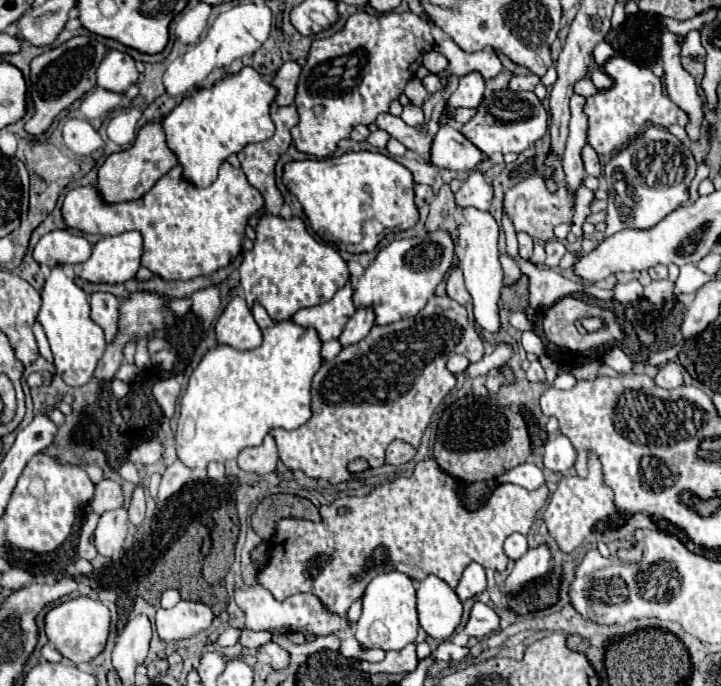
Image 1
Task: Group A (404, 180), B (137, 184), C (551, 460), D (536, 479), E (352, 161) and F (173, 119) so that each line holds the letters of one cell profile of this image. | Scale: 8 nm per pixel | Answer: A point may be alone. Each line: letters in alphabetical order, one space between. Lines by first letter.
A E
B
C
D
F

